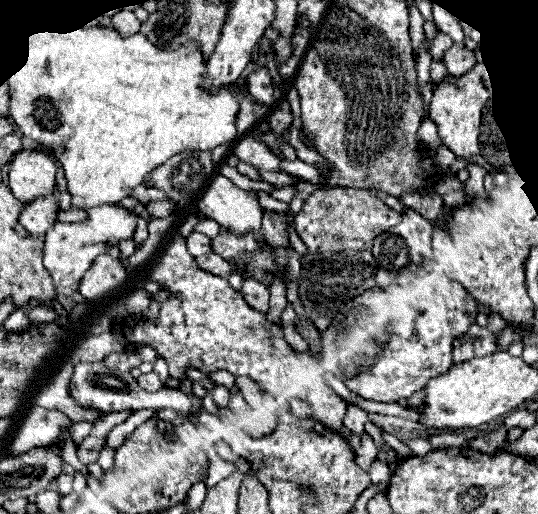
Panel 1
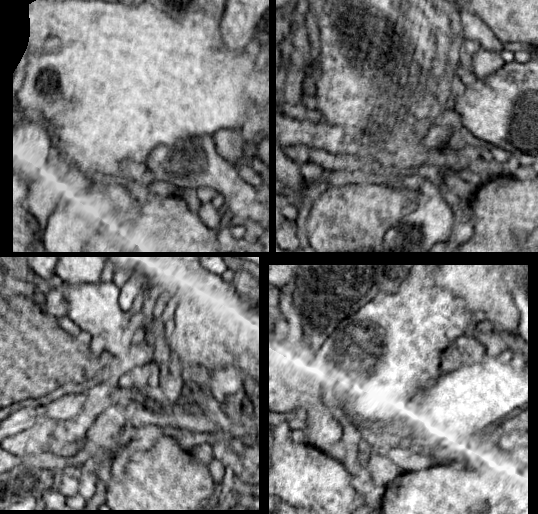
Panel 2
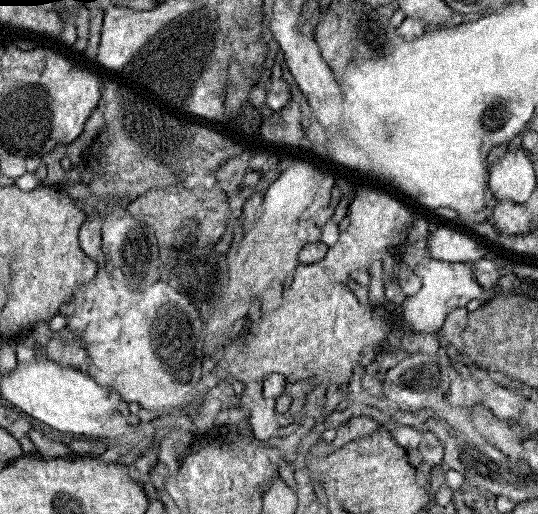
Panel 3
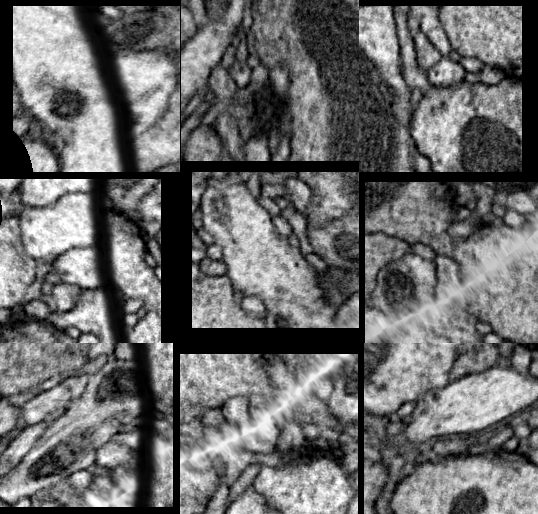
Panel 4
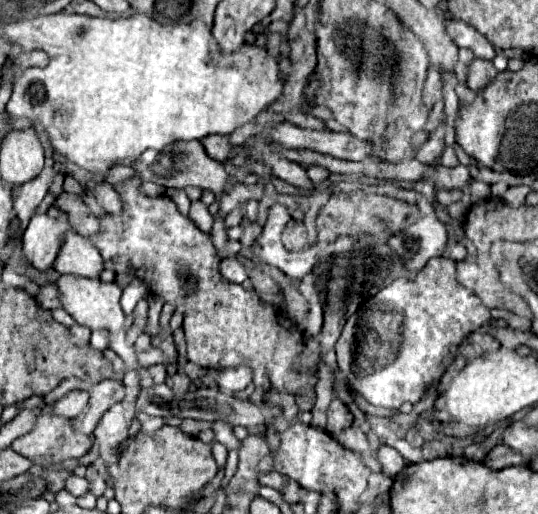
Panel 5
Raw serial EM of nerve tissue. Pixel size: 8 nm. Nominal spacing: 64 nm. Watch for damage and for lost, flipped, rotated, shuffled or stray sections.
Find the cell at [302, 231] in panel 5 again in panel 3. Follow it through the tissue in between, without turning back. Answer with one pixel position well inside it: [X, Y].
[252, 207]

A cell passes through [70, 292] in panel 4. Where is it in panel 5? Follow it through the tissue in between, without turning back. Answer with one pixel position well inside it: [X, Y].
[48, 298]

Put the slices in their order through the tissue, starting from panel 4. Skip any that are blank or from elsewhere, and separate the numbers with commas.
4, 3, 1, 2, 5

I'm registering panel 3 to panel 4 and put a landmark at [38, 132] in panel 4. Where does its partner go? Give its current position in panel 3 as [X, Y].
[512, 147]

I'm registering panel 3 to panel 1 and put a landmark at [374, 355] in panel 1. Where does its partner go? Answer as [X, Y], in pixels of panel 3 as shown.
[160, 359]

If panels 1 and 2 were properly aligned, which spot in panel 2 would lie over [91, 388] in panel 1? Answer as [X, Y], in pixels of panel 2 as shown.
[113, 402]

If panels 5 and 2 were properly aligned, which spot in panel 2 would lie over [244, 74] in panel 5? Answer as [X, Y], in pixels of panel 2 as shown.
[254, 61]

